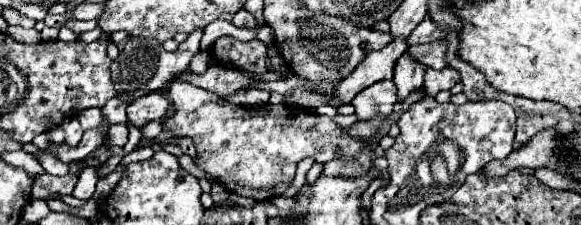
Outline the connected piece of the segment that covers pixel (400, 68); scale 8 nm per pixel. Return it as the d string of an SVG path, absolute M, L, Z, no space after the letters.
M402 53L402 57L398 57L396 65L394 65L394 77L392 81L398 87L398 99L406 99L412 91L422 87L424 81L424 71L426 65L418 65L418 61L414 61L414 57L410 57L410 53Z

